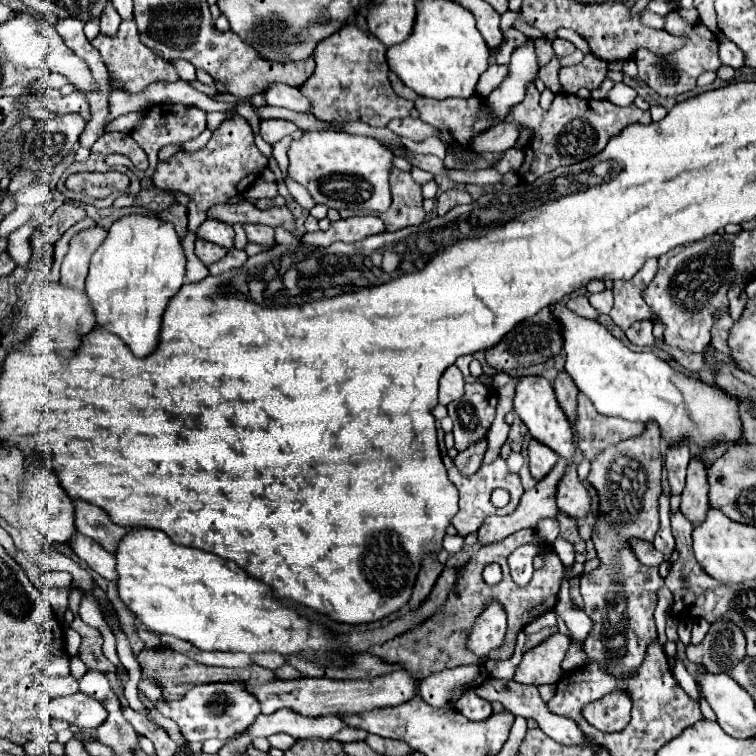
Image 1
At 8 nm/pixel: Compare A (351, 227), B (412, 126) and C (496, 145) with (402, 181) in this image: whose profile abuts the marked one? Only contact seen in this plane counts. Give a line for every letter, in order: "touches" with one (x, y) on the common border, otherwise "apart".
A: touches (381, 221)
B: apart
C: apart

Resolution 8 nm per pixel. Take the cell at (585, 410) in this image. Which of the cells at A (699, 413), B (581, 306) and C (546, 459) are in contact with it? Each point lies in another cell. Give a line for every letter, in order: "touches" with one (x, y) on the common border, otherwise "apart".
A: touches (608, 415)
B: apart
C: apart

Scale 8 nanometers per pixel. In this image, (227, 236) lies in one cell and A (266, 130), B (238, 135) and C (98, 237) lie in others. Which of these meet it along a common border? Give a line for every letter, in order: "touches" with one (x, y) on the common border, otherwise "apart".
A: apart
B: touches (199, 225)
C: apart

